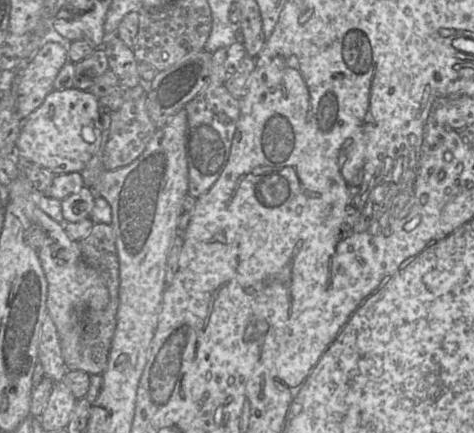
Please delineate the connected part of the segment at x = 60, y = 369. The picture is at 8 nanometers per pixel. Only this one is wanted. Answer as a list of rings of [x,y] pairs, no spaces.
[[[49,316],[45,318],[41,329],[38,363],[42,366],[45,376],[54,383],[61,382],[68,372],[56,326]]]

